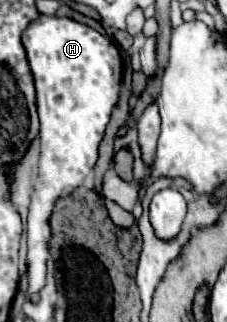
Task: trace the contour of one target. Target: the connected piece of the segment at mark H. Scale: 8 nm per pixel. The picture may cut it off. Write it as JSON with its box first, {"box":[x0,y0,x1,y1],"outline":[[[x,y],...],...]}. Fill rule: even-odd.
{"box":[22,16,122,302],"outline":[[[40,16],[32,22],[22,42],[28,54],[30,70],[34,74],[38,114],[40,114],[40,164],[38,180],[30,202],[26,222],[28,232],[28,300],[38,302],[40,290],[46,286],[46,262],[50,258],[50,216],[56,198],[66,188],[82,186],[84,178],[94,170],[98,160],[98,146],[110,122],[110,114],[118,102],[122,82],[120,48],[94,28],[70,18]]]}

